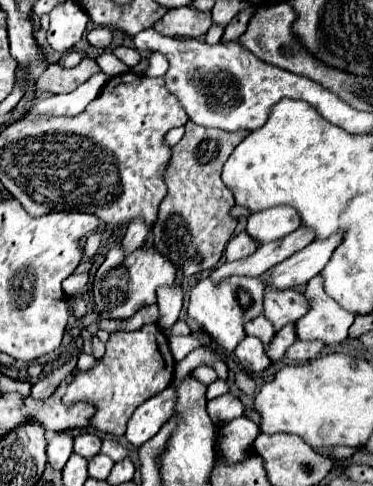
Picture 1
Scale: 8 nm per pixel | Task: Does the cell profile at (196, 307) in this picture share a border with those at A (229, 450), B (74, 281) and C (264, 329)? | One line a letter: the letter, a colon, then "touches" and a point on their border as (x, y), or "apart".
A: apart
B: apart
C: touches (250, 321)

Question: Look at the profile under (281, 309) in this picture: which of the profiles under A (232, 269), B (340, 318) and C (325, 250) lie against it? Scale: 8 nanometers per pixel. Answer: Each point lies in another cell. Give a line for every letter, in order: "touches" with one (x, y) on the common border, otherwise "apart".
A: apart
B: touches (307, 310)
C: touches (282, 288)

